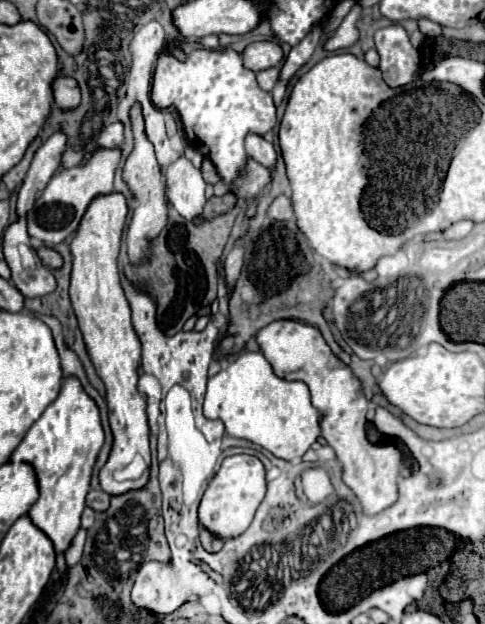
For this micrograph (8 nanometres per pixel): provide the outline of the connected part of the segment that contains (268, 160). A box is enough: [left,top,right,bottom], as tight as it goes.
[245,134,277,170]

